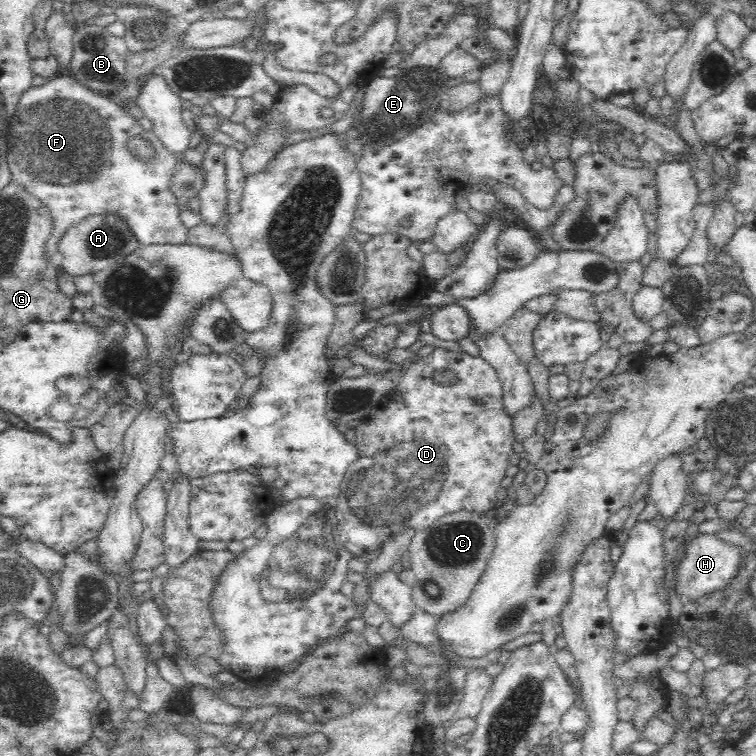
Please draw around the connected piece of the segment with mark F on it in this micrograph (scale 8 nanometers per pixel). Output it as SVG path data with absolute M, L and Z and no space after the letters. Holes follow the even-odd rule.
M71 74L58 75L43 85L31 86L19 100L9 128L8 164L13 180L20 182L32 196L38 198L52 217L52 232L44 244L44 260L54 264L57 271L61 266L53 259L59 252L58 243L68 229L88 217L120 217L120 221L126 221L128 229L142 245L179 245L184 244L188 236L188 228L180 221L179 202L171 189L171 180L180 159L166 150L154 131L144 130L123 107L117 105L114 99L88 90ZM136 137L154 149L152 156L141 156L129 149L129 144Z

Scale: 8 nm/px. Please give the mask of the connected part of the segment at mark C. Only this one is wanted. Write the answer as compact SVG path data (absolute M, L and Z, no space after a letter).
M458 510L440 516L432 526L416 531L409 544L408 559L416 584L411 596L415 607L440 616L463 606L482 576L495 546L495 532L481 513Z

